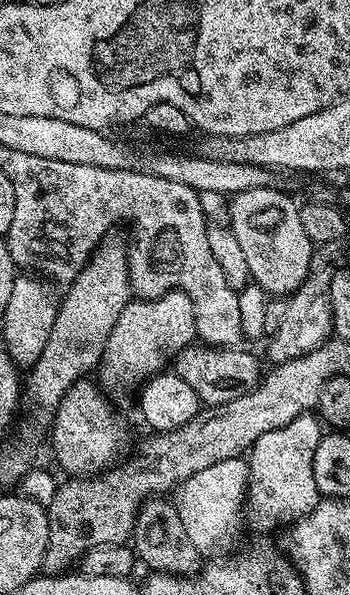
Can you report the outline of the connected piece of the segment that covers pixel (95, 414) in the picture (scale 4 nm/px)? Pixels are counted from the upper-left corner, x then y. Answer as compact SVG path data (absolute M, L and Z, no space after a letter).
M85 376L70 384L62 400L56 404L50 438L52 434L52 450L56 453L57 464L65 470L65 475L96 476L115 467L125 457L123 454L128 450L128 430L122 419L112 415L107 402L109 399L100 398L100 394L101 387L91 377Z

